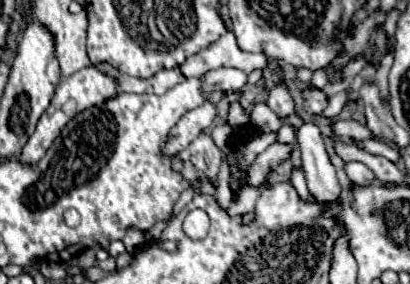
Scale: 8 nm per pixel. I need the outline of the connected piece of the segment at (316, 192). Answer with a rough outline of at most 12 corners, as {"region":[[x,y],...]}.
{"region":[[303,123],[297,143],[317,203],[337,203],[341,185],[319,127]]}

